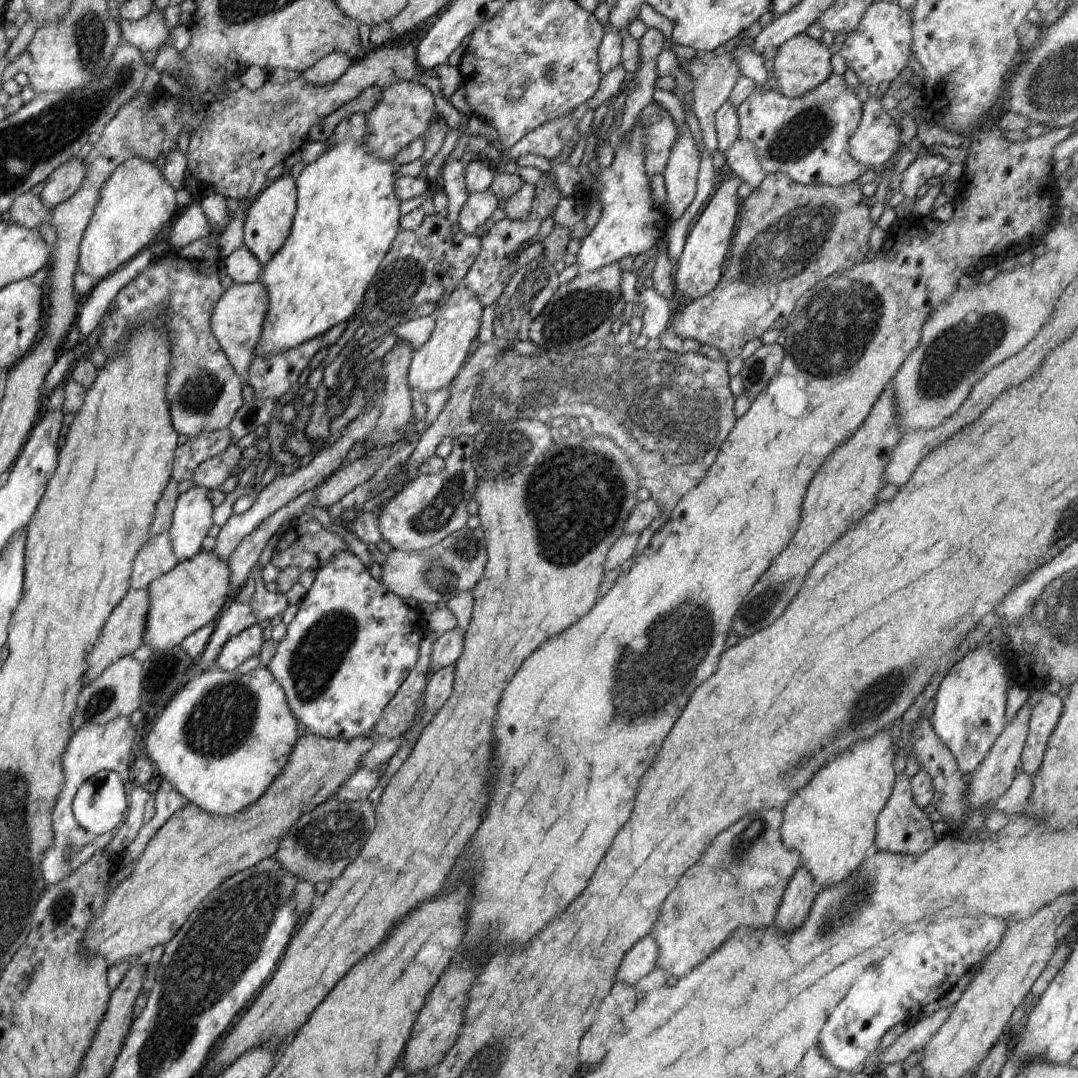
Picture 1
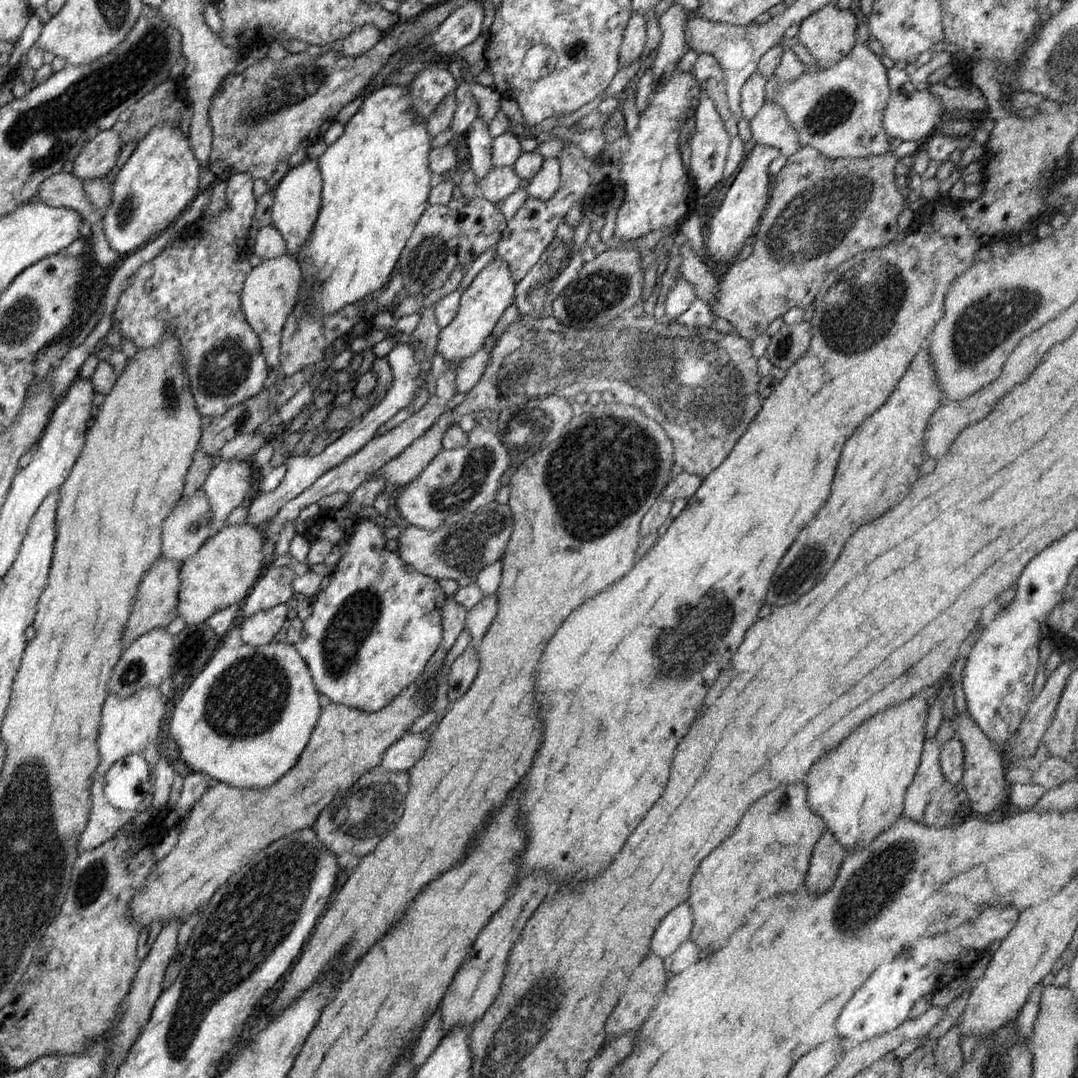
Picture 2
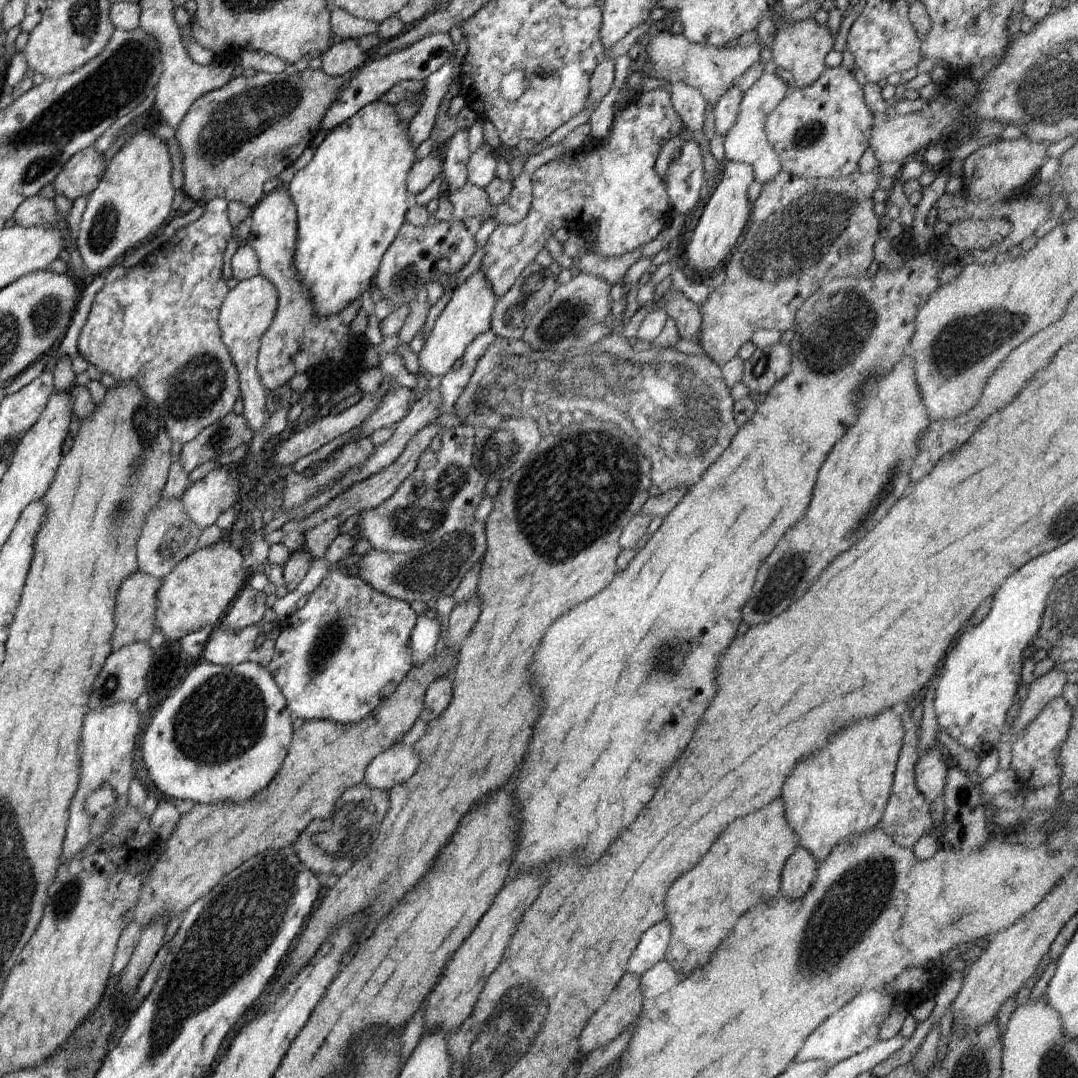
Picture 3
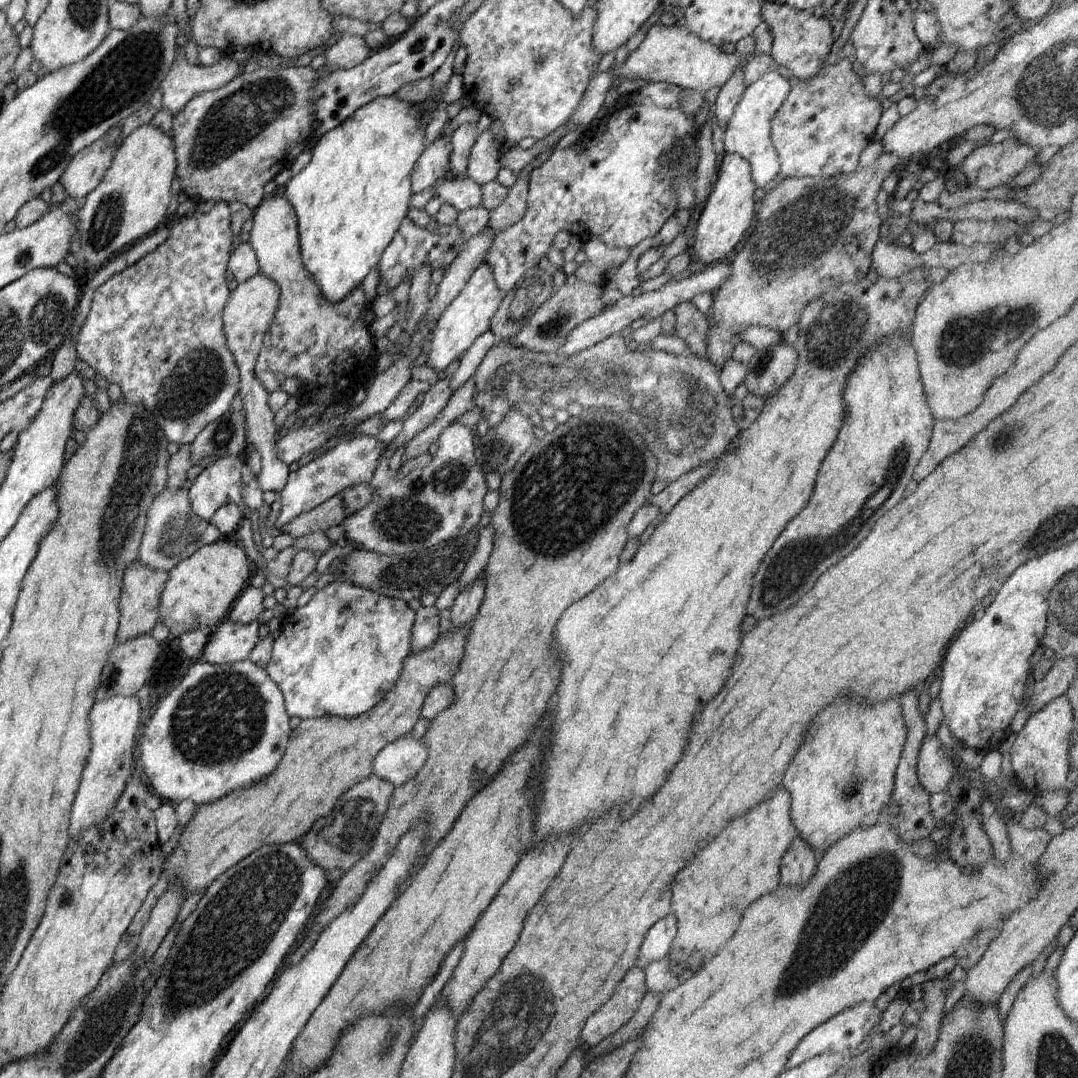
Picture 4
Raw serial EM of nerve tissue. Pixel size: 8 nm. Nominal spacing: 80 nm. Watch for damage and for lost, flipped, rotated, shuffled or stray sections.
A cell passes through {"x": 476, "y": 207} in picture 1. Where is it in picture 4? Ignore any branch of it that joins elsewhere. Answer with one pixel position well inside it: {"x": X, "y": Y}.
{"x": 464, "y": 195}

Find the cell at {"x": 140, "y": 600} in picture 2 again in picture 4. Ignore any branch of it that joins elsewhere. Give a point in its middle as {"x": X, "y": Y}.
{"x": 139, "y": 603}

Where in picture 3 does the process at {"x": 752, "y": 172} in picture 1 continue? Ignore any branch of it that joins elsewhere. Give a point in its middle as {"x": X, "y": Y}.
{"x": 747, "y": 143}

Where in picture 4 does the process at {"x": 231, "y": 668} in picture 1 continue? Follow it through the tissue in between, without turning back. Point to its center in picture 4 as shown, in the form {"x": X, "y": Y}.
{"x": 230, "y": 642}

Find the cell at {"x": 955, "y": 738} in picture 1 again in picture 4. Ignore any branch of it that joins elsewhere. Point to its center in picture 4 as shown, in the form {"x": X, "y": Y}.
{"x": 985, "y": 677}

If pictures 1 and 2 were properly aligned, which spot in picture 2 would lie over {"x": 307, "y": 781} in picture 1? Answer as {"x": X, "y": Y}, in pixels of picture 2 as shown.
{"x": 334, "y": 759}

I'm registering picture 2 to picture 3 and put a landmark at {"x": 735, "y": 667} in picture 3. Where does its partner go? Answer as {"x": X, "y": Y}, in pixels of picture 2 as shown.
{"x": 762, "y": 644}

